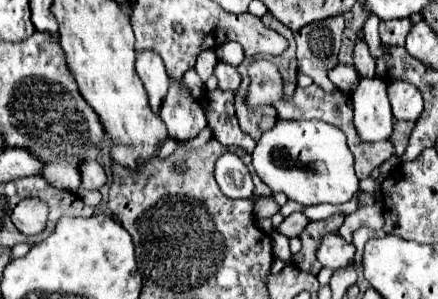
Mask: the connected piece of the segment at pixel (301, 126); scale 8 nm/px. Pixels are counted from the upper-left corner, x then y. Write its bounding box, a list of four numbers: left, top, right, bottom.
[252,120,358,206]

